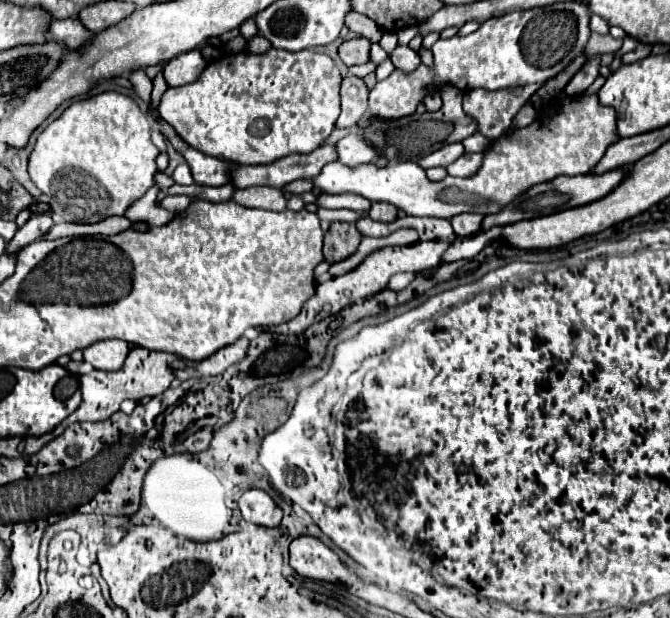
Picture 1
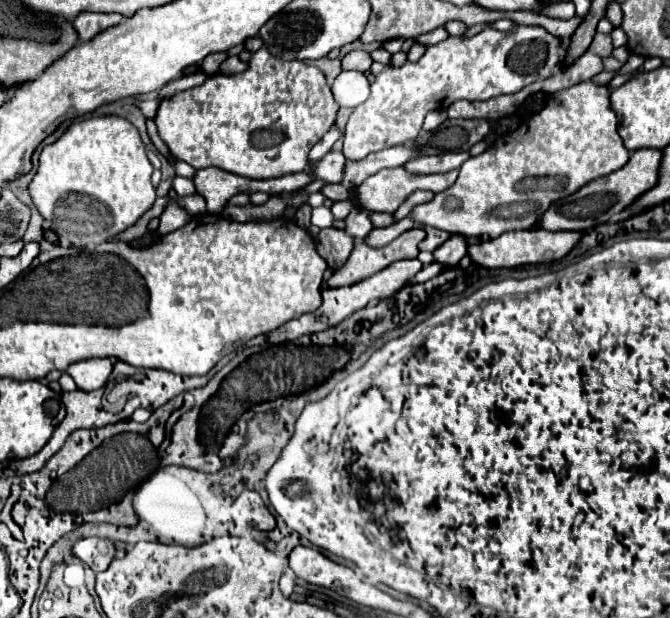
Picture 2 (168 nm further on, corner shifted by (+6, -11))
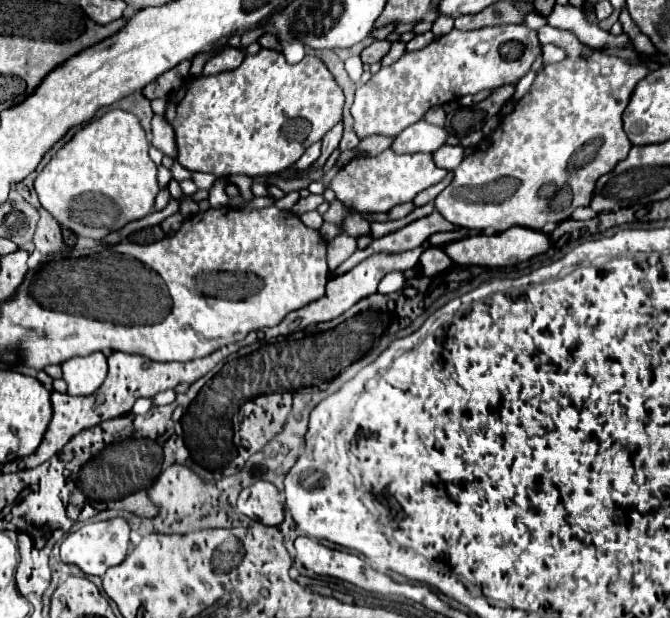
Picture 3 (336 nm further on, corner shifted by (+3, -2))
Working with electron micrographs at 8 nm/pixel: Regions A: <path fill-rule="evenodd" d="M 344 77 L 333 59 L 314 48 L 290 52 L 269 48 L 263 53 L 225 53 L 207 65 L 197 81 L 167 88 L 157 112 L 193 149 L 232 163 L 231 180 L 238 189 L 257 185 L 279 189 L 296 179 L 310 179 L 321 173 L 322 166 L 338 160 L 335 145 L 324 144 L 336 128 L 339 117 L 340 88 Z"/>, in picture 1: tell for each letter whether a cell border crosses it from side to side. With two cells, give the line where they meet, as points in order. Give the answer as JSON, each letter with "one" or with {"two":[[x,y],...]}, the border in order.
{"A":{"two":[[323,144],[320,144],[311,152],[294,153],[267,164],[232,164]]}}

